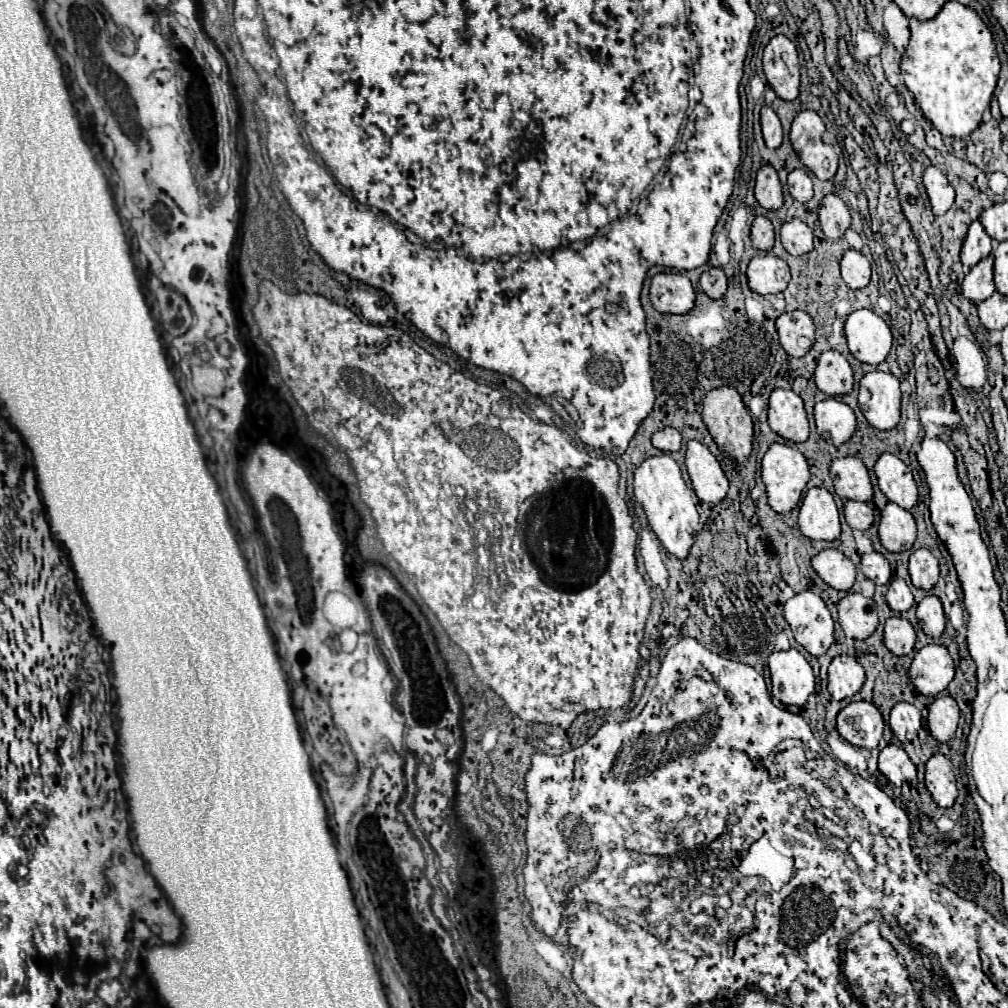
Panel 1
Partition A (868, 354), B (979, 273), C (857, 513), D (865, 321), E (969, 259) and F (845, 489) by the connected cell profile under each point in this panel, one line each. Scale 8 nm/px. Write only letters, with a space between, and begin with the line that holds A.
A D
B
C
E
F

